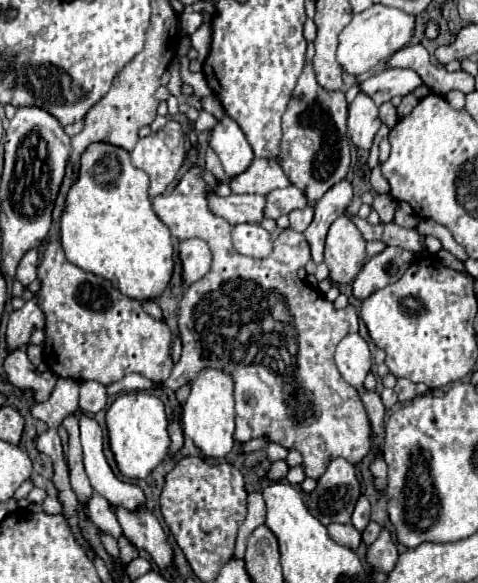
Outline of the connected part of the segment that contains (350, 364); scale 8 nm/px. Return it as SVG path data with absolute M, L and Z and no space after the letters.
M348 334L346 338L340 340L334 360L342 378L356 390L362 390L364 378L372 368L368 342L360 334Z

